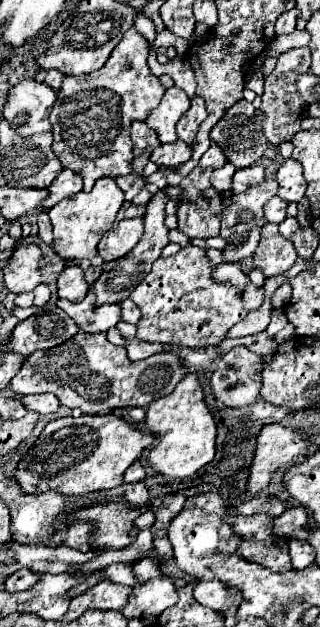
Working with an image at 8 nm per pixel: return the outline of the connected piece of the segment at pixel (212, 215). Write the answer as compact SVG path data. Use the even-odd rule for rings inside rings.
M160 168L166 172L166 180L168 186L180 186L184 190L182 198L180 198L180 208L178 208L178 230L188 234L190 238L212 238L220 234L220 218L222 218L222 196L220 192L216 192L210 184L210 172L212 168L196 168L192 170L188 176L182 178L182 174L178 174L172 168Z

